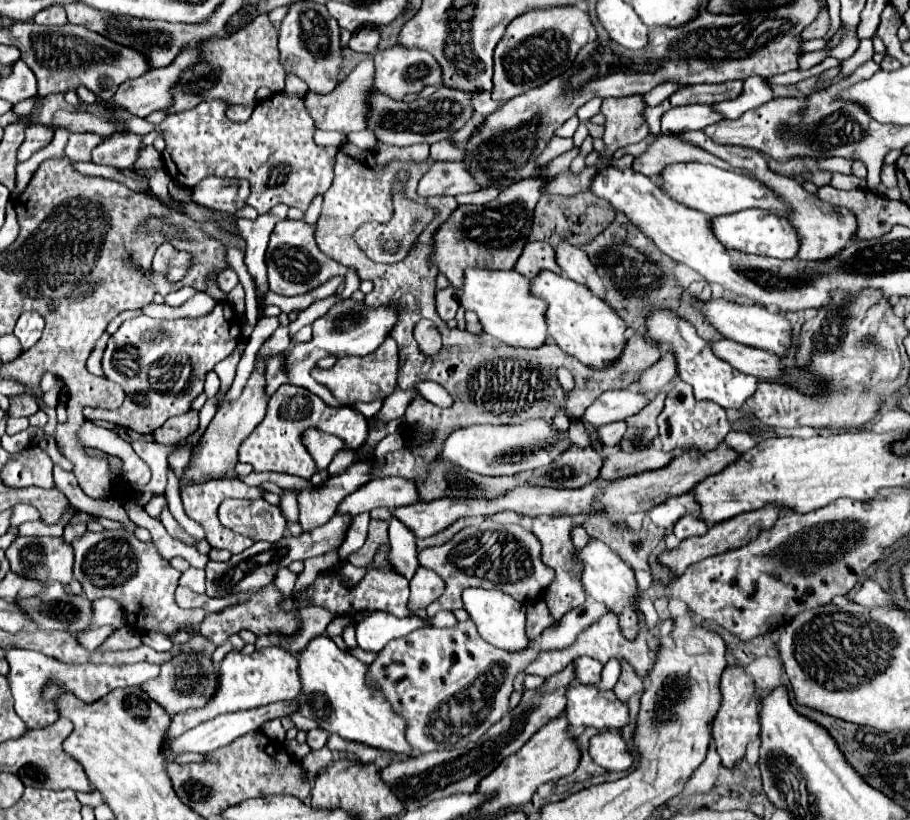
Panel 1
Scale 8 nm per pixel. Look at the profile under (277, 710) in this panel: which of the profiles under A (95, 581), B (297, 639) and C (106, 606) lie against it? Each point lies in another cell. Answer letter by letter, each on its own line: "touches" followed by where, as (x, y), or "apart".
A: apart
B: apart
C: apart

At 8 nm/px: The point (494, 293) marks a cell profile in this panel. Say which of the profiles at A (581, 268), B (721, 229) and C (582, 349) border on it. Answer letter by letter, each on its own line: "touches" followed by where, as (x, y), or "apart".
A: apart
B: apart
C: touches (546, 310)

